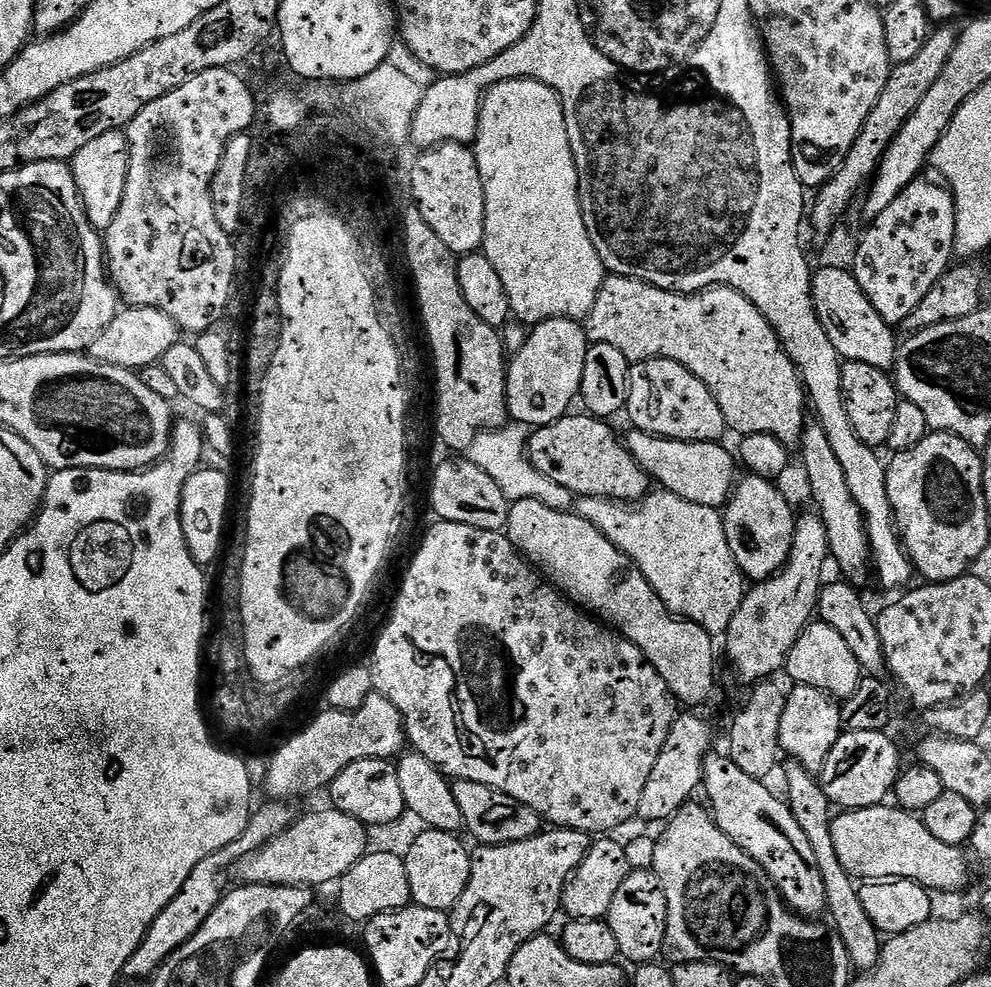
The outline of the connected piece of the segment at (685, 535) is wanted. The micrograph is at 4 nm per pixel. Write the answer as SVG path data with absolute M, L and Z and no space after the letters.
M656 490L635 506L611 498L582 496L577 501L576 512L586 518L586 522L598 526L598 530L602 530L602 534L606 534L606 538L610 538L610 542L614 542L614 546L622 550L622 554L632 559L673 616L702 626L702 630L706 630L714 638L723 637L730 626L730 618L738 614L738 606L742 606L744 601L746 577L738 562L734 562L734 554L730 554L724 518L717 509L686 502L686 498L678 498L673 492Z

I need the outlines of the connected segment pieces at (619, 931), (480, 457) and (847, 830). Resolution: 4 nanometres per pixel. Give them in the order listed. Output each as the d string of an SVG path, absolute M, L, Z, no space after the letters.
M633 870L626 878L626 882L622 882L606 919L610 930L614 930L620 956L628 959L629 965L651 964L661 959L665 951L668 907L666 890L662 890L662 882L658 882L655 872Z
M509 422L503 428L490 428L479 432L467 450L467 459L472 460L474 466L479 466L485 474L490 474L490 478L494 478L494 482L502 490L502 494L506 494L509 502L537 500L550 506L550 510L573 511L572 492L566 490L566 486L558 486L558 482L546 478L546 474L542 474L534 466L534 462L530 462L528 457L529 435L529 429L525 425L515 422Z
M887 803L875 804L873 808L853 808L844 810L833 819L832 837L834 850L838 854L838 862L853 878L865 880L913 880L933 893L960 892L968 884L968 860L963 847L952 848L946 842L934 838L930 830L926 830L923 819L919 815L904 811L899 806L888 808Z

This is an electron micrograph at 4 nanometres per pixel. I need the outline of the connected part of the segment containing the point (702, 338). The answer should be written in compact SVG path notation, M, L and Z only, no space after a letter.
M609 275L598 290L594 310L590 310L586 321L586 331L591 343L615 346L630 362L669 360L686 366L694 378L706 382L706 390L714 394L714 402L718 402L718 410L722 410L725 425L736 434L774 434L774 438L786 445L799 445L806 423L804 385L770 322L766 322L763 314L741 292L718 287L683 296L681 292L667 292L634 278Z

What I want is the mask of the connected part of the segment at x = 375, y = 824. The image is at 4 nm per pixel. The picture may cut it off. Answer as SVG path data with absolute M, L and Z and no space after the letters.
M366 758L362 762L350 762L350 766L346 766L342 770L342 774L338 774L338 778L332 780L331 792L331 807L337 808L342 814L350 814L350 818L358 818L358 822L362 822L372 830L384 828L387 824L396 824L403 816L406 816L406 798L402 798L402 786L398 782L398 770L392 760Z

